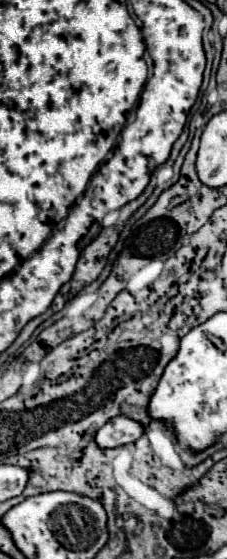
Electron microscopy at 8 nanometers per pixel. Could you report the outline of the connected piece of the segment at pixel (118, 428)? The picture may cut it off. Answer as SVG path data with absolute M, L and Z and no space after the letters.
M115 416L103 428L99 428L95 440L101 448L117 448L135 442L139 436L143 436L143 432L145 430L141 422L133 422L133 418L125 416Z

